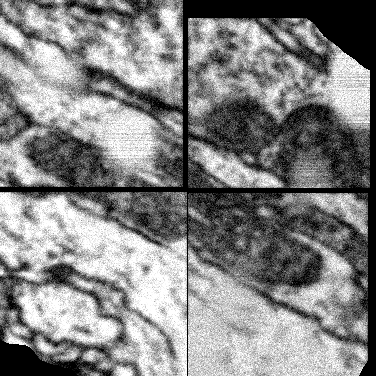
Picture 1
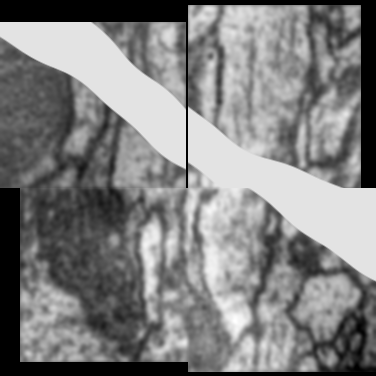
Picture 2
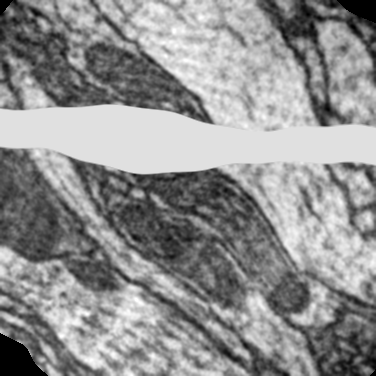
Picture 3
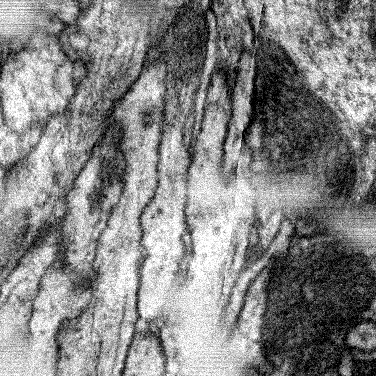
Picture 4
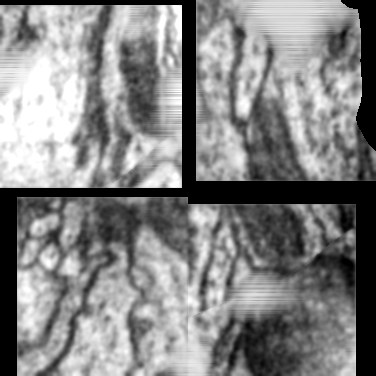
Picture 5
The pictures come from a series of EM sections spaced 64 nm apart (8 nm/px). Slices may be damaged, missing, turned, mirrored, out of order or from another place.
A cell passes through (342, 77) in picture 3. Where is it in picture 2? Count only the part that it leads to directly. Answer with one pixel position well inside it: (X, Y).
(326, 297)

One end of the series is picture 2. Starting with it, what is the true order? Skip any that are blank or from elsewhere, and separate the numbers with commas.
2, 4, 5, 1, 3

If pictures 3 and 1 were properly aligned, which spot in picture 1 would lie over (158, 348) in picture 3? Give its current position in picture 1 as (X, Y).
(159, 46)

